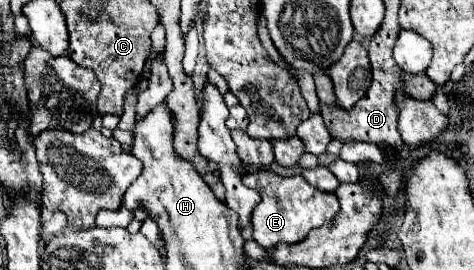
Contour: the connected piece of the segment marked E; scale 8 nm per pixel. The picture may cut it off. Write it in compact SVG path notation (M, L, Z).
M251 171L243 175L243 183L251 189L257 189L261 195L261 203L251 215L251 225L253 239L269 251L273 251L279 243L293 245L303 241L311 229L331 221L339 211L339 201L333 193L323 193L315 189L301 175L279 177L269 171Z

